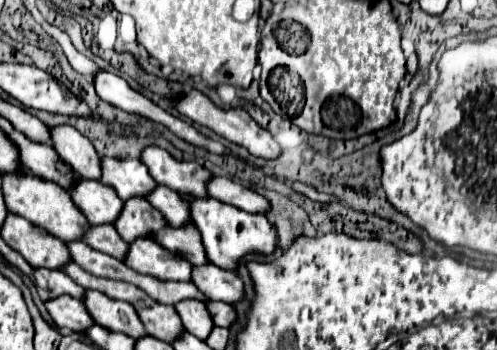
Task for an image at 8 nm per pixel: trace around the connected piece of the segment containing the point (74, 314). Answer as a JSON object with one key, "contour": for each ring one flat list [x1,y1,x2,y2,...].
{"contour":[[58,296,54,300,44,302,50,318,54,324,62,330,72,330,72,332,82,332,84,328,92,326,94,320,86,312,84,304,74,300,72,296]]}

